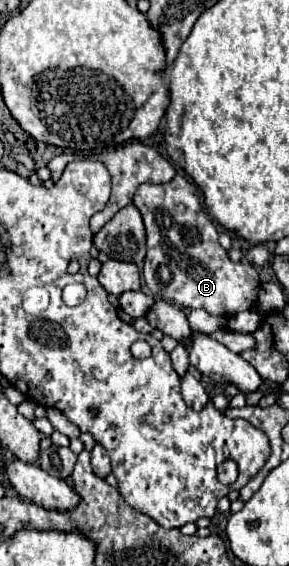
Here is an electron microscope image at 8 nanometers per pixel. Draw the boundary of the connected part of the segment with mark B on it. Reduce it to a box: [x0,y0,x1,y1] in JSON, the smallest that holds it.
[134,175,258,317]

